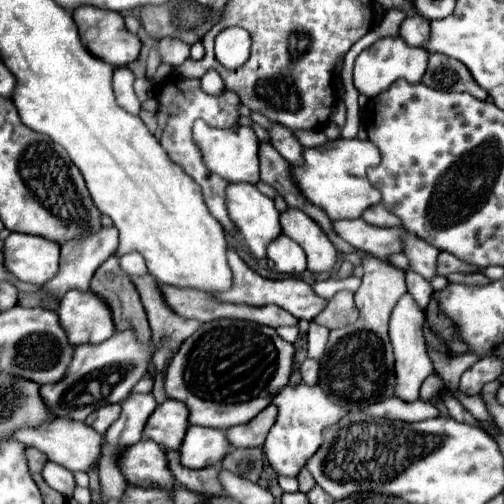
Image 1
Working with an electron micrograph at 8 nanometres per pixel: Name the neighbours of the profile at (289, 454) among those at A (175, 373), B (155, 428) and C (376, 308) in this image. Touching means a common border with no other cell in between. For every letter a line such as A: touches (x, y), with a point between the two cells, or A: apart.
A: touches (278, 391)
B: apart
C: touches (332, 397)

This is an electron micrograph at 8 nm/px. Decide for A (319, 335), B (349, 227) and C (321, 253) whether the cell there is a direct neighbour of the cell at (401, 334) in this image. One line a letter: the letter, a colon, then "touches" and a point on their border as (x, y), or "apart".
A: apart
B: apart
C: apart

